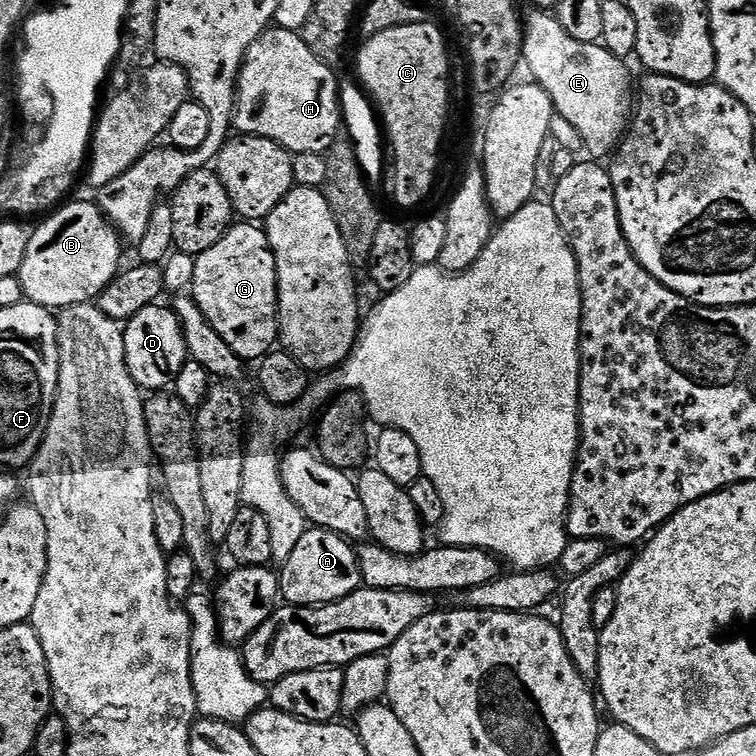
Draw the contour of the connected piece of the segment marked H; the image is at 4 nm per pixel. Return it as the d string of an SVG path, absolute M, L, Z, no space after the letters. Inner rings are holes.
M270 26L256 39L254 46L244 59L240 75L236 77L236 111L234 128L246 136L261 136L278 142L289 152L327 153L338 139L342 128L342 109L340 107L340 84L329 65L324 64L306 46L299 31L291 32L277 26Z

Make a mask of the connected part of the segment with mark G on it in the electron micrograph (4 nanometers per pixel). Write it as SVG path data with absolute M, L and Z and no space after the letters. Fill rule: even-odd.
M252 222L237 223L214 246L197 256L190 295L210 322L210 326L218 330L222 342L226 342L226 346L230 346L230 350L234 350L234 354L238 354L241 360L259 362L277 347L276 259L268 245L268 233L263 227Z

